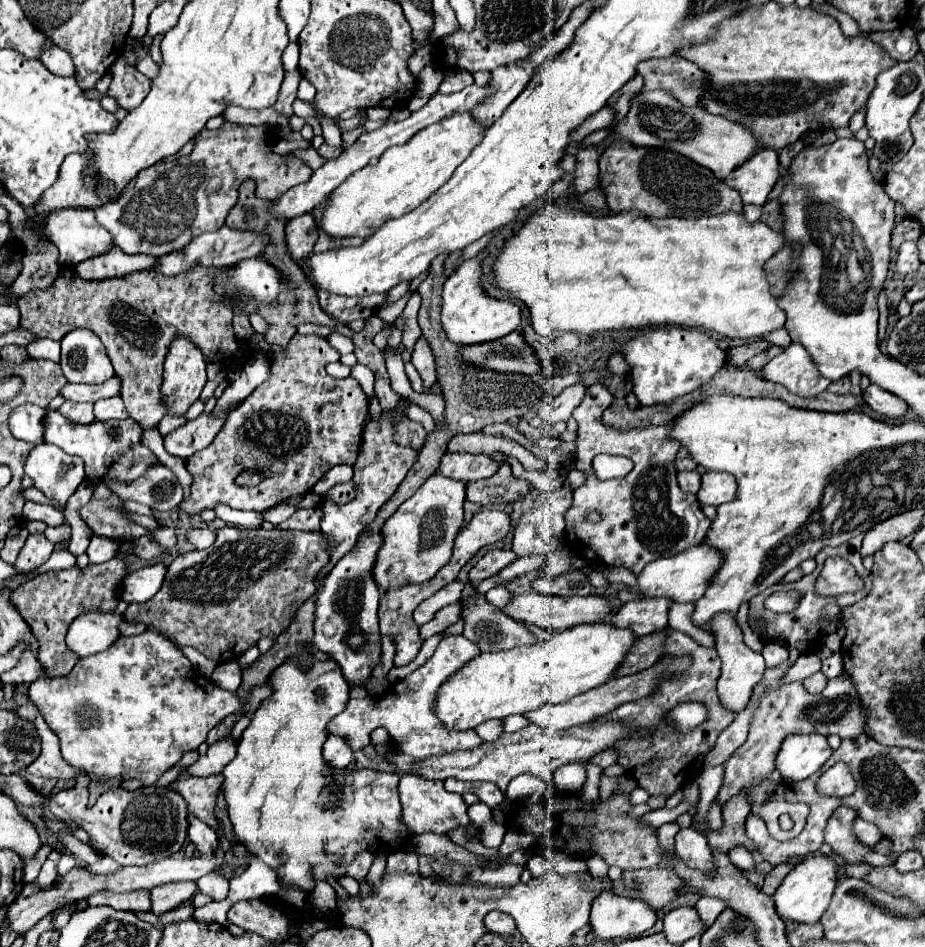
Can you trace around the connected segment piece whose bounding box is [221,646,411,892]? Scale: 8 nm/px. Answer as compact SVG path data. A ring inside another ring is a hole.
M311 646L307 652L291 656L287 664L281 664L277 672L271 674L269 684L275 692L271 692L269 700L263 700L251 716L251 724L241 734L237 756L223 768L225 780L221 786L237 838L253 856L277 872L281 886L297 886L305 892L313 892L317 882L327 882L329 876L335 876L335 880L343 878L347 866L359 856L359 852L369 850L375 858L387 856L389 850L401 848L403 840L411 834L401 822L403 812L397 792L397 774L375 772L369 768L351 772L347 768L331 768L323 760L327 724L347 706L351 686L343 680L335 660L317 660L313 650L315 648ZM303 664L311 664L311 668L303 670ZM331 856L337 856L339 862L333 862Z

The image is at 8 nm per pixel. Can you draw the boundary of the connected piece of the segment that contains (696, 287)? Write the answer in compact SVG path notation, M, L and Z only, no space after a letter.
M547 206L545 210L533 212L527 220L527 224L511 238L505 242L501 254L495 260L495 282L499 288L511 292L515 298L523 300L529 310L531 310L531 320L533 328L537 334L543 336L543 330L547 332L559 332L567 330L567 320L569 320L569 330L573 332L603 332L603 330L621 330L621 328L647 328L647 326L685 326L685 328L701 328L701 330L713 330L721 336L729 338L759 338L767 332L783 328L786 322L786 314L777 306L777 296L771 292L771 284L767 280L767 270L765 262L777 254L781 248L785 248L785 236L781 232L775 232L771 226L763 222L747 222L743 214L735 212L725 212L717 216L707 216L707 218L645 218L637 212L623 212L615 216L591 216L579 210L571 208L557 208L557 206Z

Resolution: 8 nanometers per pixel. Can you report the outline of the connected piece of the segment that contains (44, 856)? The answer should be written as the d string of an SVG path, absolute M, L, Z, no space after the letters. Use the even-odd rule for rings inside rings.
M43 845L32 862L25 864L23 876L25 883L33 882L38 877L42 865L48 859L48 855L52 850L53 848L50 845Z

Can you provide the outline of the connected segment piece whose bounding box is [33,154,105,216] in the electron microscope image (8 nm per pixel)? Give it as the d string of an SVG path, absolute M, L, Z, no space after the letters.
M69 154L61 166L55 188L49 188L43 194L41 204L33 208L33 216L43 216L53 208L95 208L105 204L105 200L101 200L97 192L89 190L81 180L81 170L87 162L89 158L83 154Z

